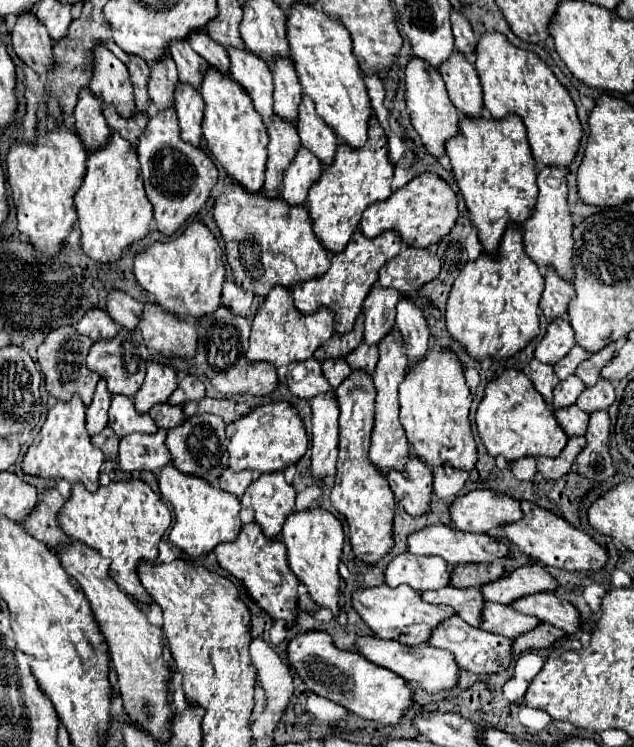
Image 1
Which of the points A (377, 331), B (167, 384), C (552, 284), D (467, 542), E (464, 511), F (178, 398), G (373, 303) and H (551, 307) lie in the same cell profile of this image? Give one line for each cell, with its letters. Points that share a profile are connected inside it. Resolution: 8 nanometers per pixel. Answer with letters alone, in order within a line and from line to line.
A G
B
C H
D
E
F

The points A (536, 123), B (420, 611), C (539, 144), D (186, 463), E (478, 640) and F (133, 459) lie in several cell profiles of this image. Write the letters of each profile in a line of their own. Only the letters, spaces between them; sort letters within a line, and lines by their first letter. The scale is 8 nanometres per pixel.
A C
B
D
E
F

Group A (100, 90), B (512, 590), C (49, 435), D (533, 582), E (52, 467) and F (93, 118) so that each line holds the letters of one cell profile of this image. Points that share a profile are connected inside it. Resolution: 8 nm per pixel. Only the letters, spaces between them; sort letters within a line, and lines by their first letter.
A
B D
C E
F

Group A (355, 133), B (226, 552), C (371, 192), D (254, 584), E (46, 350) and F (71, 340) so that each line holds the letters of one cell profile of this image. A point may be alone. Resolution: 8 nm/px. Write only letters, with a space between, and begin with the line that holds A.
A
B D
C
E F

